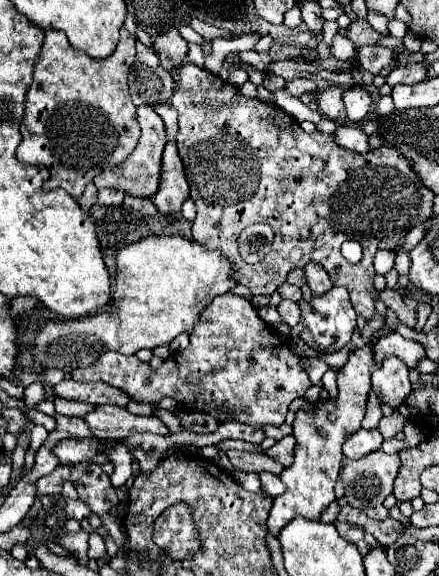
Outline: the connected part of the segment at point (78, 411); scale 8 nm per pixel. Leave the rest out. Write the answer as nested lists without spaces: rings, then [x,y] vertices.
[[[57,397],[53,403],[55,403],[57,413],[67,415],[67,417],[85,417],[87,413],[91,413],[95,409],[93,405],[79,403],[79,401],[69,401],[69,399],[61,399],[61,397]]]

